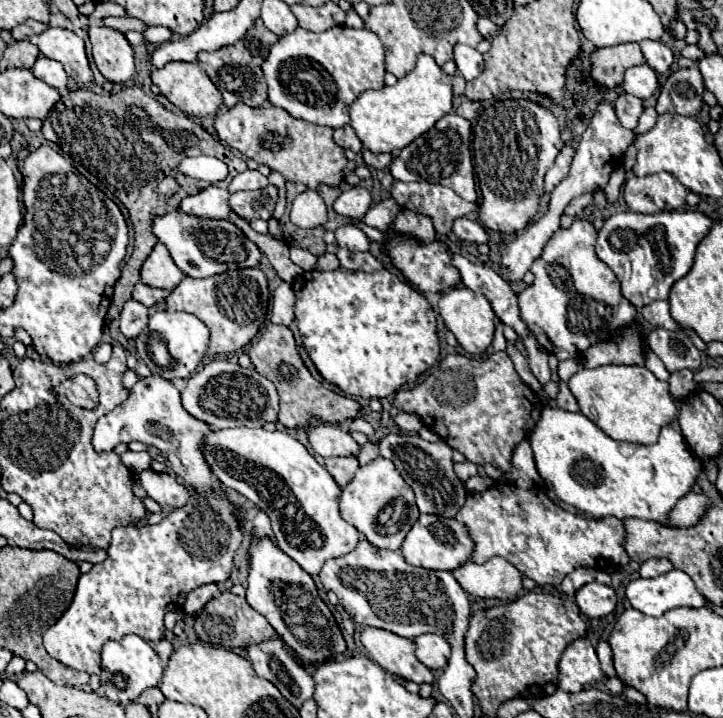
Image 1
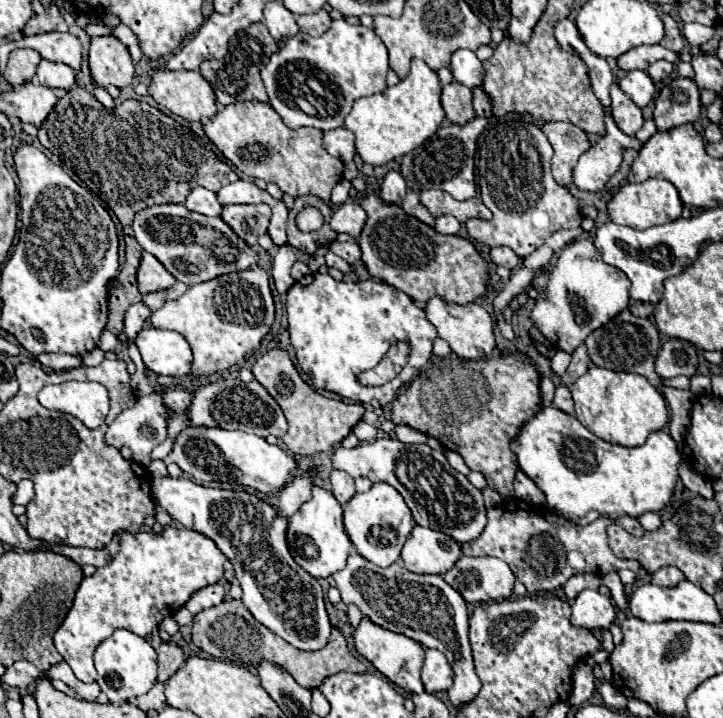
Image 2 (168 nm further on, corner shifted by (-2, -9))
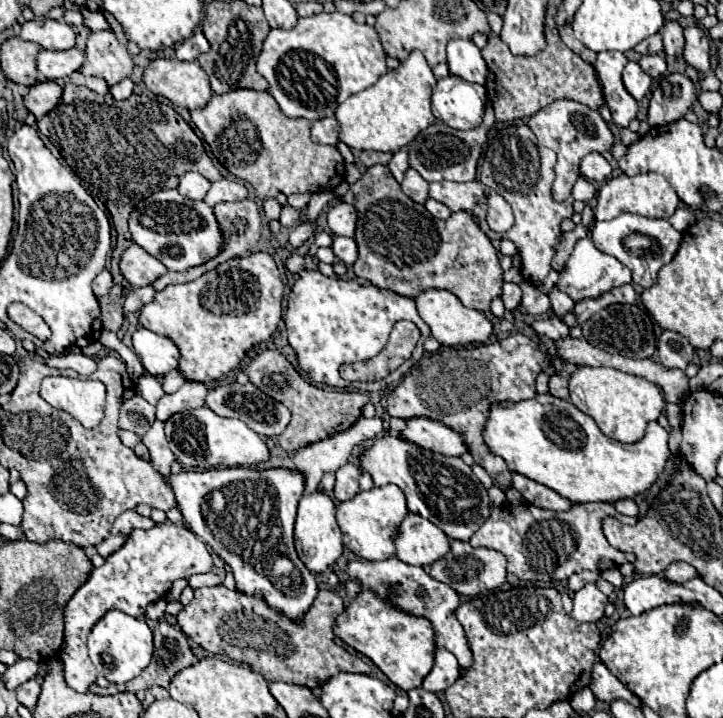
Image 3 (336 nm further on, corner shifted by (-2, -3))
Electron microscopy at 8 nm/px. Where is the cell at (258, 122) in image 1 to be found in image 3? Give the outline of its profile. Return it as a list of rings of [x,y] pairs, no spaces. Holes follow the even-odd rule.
[[[238,88],[226,94],[214,94],[214,98],[204,108],[192,110],[190,116],[196,128],[204,134],[204,140],[208,142],[218,162],[238,180],[248,182],[260,200],[276,198],[278,192],[284,192],[288,196],[296,192],[314,194],[314,192],[334,190],[340,182],[344,182],[346,172],[344,172],[344,160],[340,152],[334,146],[312,142],[310,140],[310,120],[288,118],[268,92]]]

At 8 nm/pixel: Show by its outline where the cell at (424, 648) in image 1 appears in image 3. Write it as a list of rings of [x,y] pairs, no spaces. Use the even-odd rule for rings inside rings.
[[[438,648],[436,650],[436,658],[434,658],[434,668],[424,678],[422,690],[434,692],[434,694],[436,692],[444,692],[458,678],[460,678],[460,666],[458,666],[456,656],[452,652],[448,652],[446,648]]]

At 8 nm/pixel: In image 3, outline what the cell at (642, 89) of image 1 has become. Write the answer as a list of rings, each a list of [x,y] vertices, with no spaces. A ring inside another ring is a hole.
[[[628,62],[622,72],[622,82],[624,82],[624,88],[640,102],[650,90],[652,78],[636,62]]]

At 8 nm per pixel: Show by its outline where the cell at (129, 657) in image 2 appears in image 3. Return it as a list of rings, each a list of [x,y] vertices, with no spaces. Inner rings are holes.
[[[108,610],[90,630],[88,652],[90,660],[106,680],[114,684],[124,684],[130,678],[138,676],[150,664],[154,652],[152,630],[144,622],[144,618],[132,618],[120,610]]]

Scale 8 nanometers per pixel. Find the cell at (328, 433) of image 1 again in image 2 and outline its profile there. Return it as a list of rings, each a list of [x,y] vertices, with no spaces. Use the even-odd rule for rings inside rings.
[[[382,438],[358,444],[350,450],[336,446],[330,454],[330,462],[334,468],[344,470],[354,478],[366,476],[372,482],[392,484],[404,496],[416,524],[446,532],[460,544],[474,540],[486,526],[486,510],[480,490],[448,464],[444,450],[434,450],[428,444],[404,444],[398,438]]]

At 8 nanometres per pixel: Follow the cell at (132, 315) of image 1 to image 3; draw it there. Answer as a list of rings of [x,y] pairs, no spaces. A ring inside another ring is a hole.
[[[152,284],[142,286],[142,288],[134,288],[128,294],[126,302],[124,302],[124,312],[136,312],[136,310],[140,310],[146,302],[150,302],[154,298],[154,294],[156,294],[156,290],[154,290]]]

